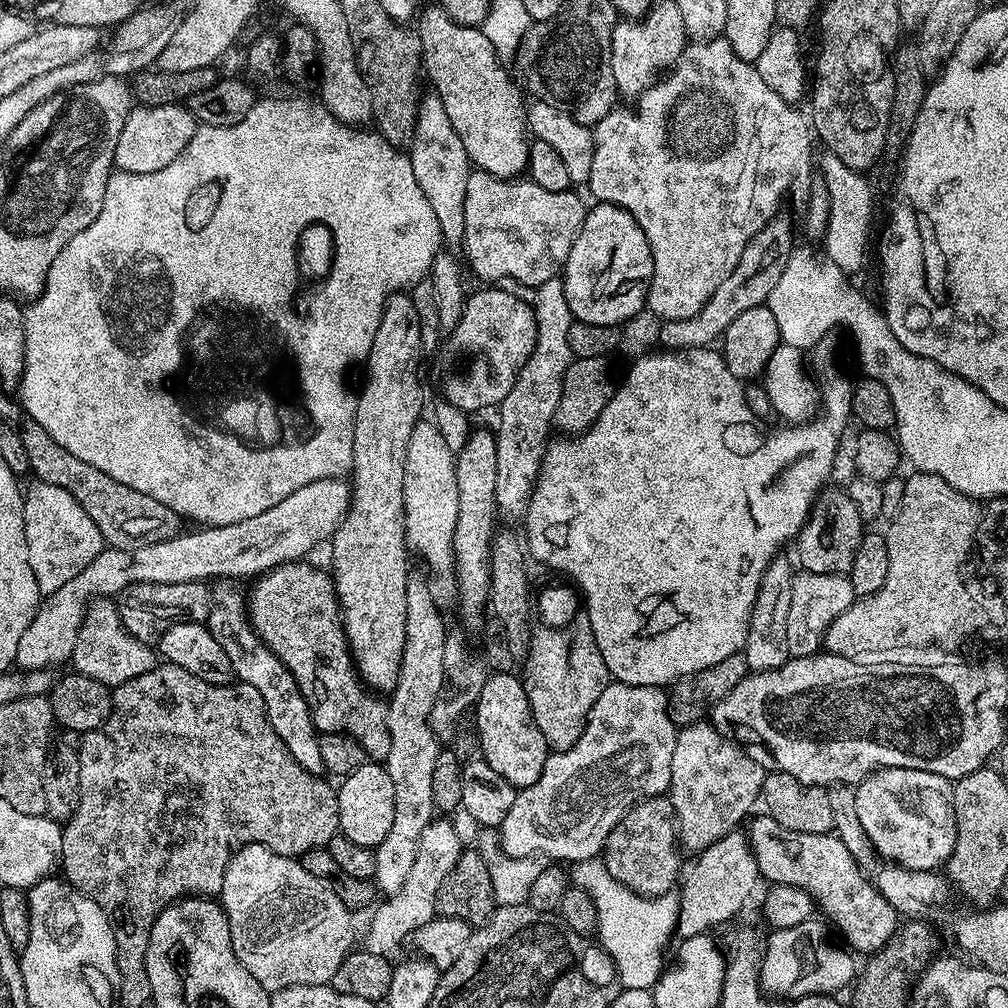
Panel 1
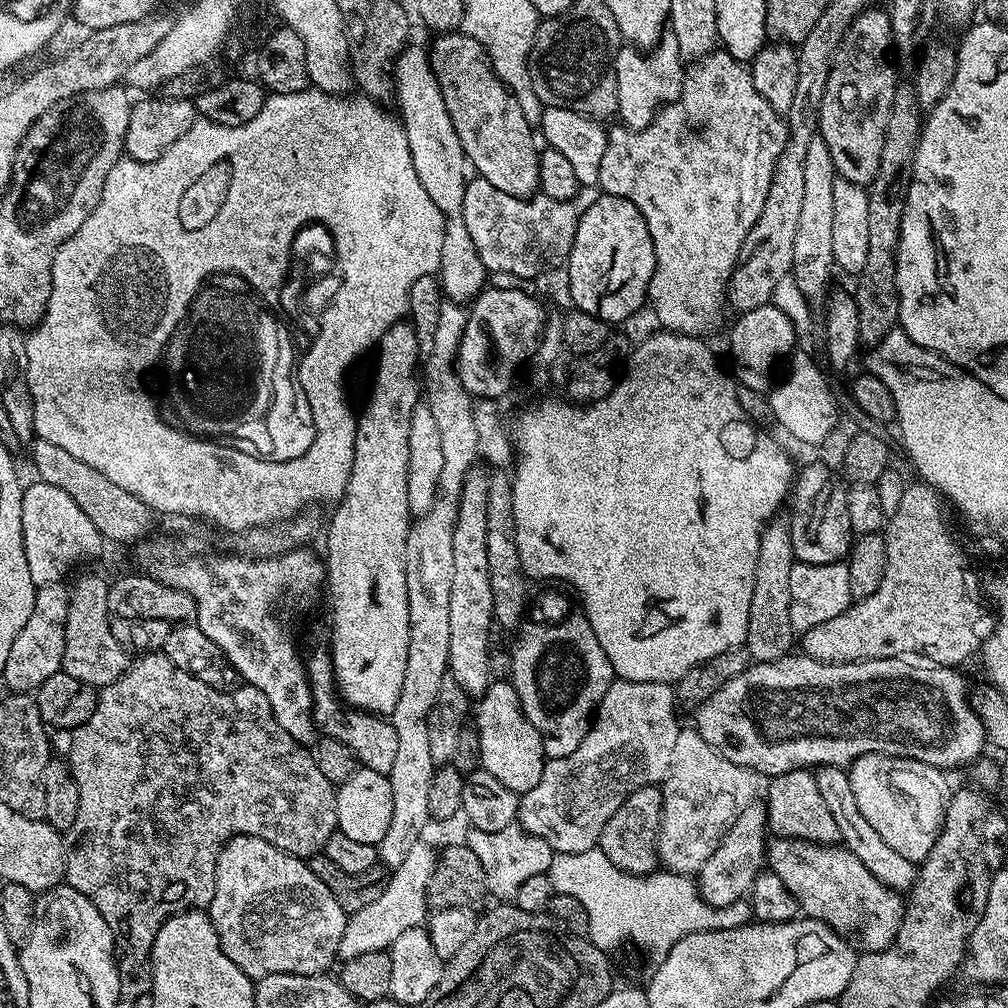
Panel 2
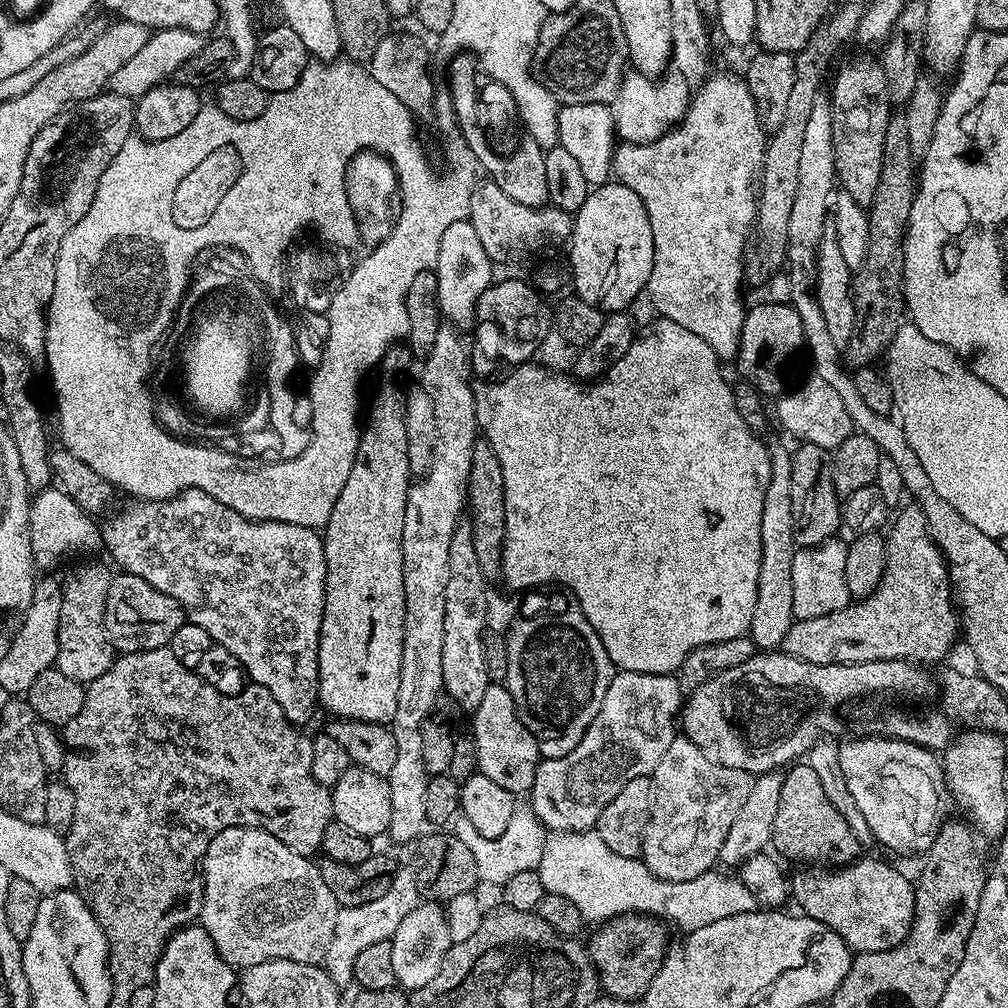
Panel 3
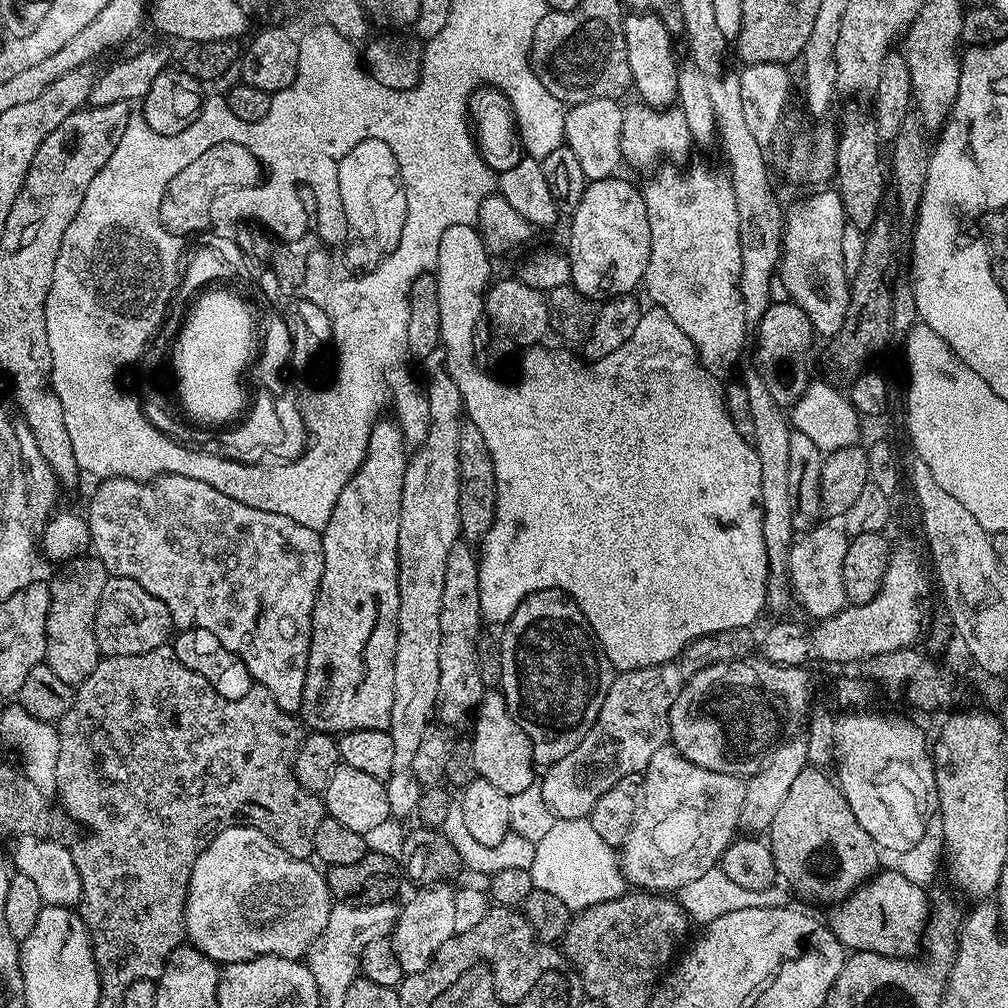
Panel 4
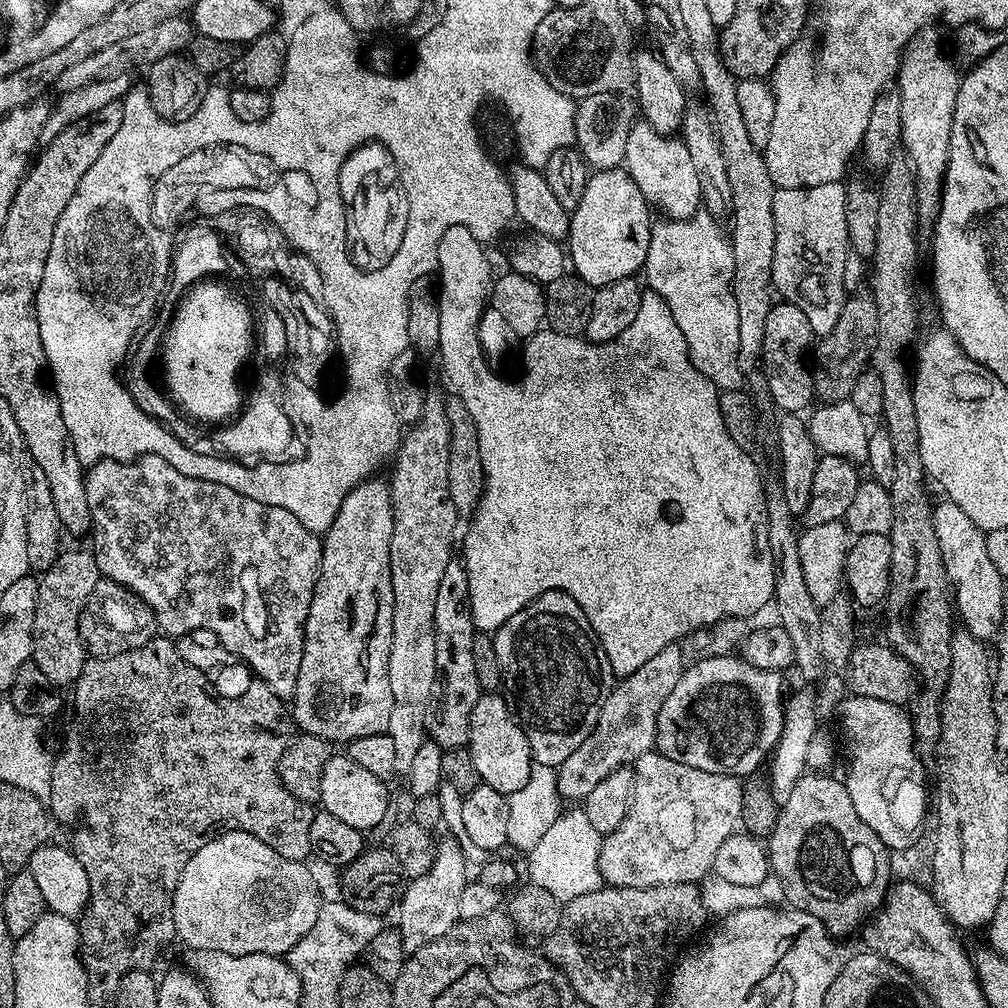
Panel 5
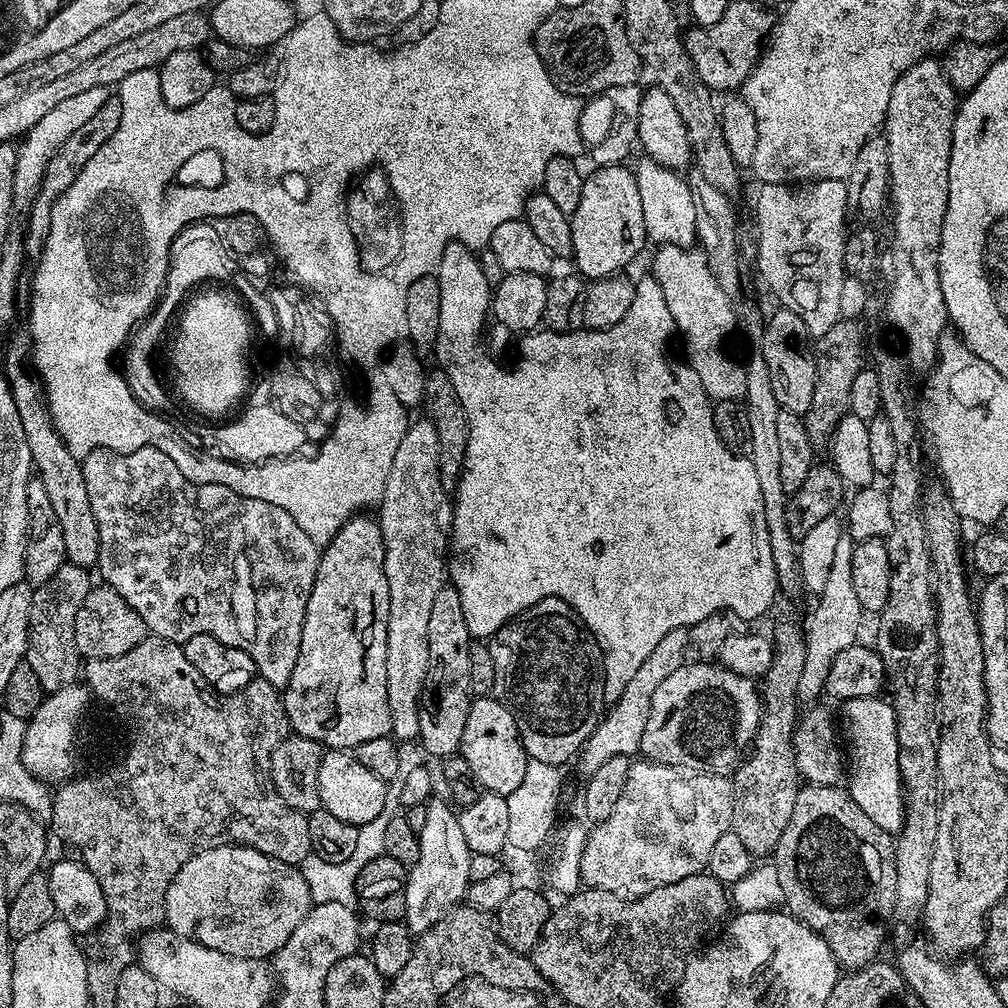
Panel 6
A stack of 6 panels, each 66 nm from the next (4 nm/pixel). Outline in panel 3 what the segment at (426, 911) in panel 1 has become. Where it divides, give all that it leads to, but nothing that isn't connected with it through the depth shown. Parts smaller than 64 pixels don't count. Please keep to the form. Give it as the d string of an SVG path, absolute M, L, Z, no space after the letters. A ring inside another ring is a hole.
M401 867L396 877L390 882L390 890L382 894L374 902L366 902L366 906L350 906L341 908L338 914L338 922L334 922L334 934L330 938L330 946L326 950L322 961L322 967L327 972L336 987L344 990L347 984L353 983L352 971L354 970L354 958L366 950L366 946L374 946L374 942L391 940L394 930L398 930L402 918L416 909L421 903L422 892L418 887L418 876L415 871Z

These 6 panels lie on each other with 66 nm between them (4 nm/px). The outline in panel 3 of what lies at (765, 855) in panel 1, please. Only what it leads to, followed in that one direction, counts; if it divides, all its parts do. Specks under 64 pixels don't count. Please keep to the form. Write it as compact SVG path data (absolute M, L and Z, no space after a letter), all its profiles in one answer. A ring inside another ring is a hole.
M857 858L850 864L833 867L831 870L796 870L793 876L790 876L790 896L796 899L796 904L803 915L814 918L818 922L822 922L830 930L834 930L834 934L838 934L838 938L842 938L842 942L846 942L853 953L861 952L881 952L882 950L890 950L896 948L904 942L908 936L908 931L914 920L914 902L916 901L916 890L911 879L907 880L902 873L896 868L891 868L882 860L864 860L865 858Z

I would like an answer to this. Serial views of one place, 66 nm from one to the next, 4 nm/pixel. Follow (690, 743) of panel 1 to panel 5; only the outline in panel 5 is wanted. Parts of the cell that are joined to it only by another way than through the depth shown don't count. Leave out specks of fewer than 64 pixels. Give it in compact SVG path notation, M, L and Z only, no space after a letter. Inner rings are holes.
M659 750L642 754L634 765L632 778L633 802L618 830L603 837L598 866L600 879L613 888L645 888L663 884L696 884L712 872L714 857L722 842L737 831L743 814L745 785L735 776L710 774L694 770L674 758L666 758Z

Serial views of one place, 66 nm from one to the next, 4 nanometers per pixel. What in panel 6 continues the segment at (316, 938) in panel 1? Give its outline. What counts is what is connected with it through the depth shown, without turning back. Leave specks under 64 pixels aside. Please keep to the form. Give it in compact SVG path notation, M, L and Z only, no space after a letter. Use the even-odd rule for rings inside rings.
M223 844L199 852L180 867L168 884L162 911L167 927L179 936L197 940L207 948L222 950L222 954L266 958L281 948L290 934L294 934L313 903L310 886L297 865L278 862L278 858L270 858L245 844Z

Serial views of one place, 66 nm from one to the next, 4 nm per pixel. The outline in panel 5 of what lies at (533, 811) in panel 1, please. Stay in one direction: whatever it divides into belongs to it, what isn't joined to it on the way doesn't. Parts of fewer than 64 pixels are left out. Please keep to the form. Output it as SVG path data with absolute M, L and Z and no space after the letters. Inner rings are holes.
M679 643L671 644L666 646L666 650L658 650L650 662L638 666L634 674L623 677L613 687L586 742L582 742L582 746L578 746L578 750L574 750L574 754L570 754L570 758L556 768L558 790L565 801L583 802L590 790L594 790L594 786L606 778L606 774L614 774L614 770L635 765L642 754L653 751L658 710L662 710L662 702L666 702L670 690L678 686L678 678L682 678L685 667L686 661Z

